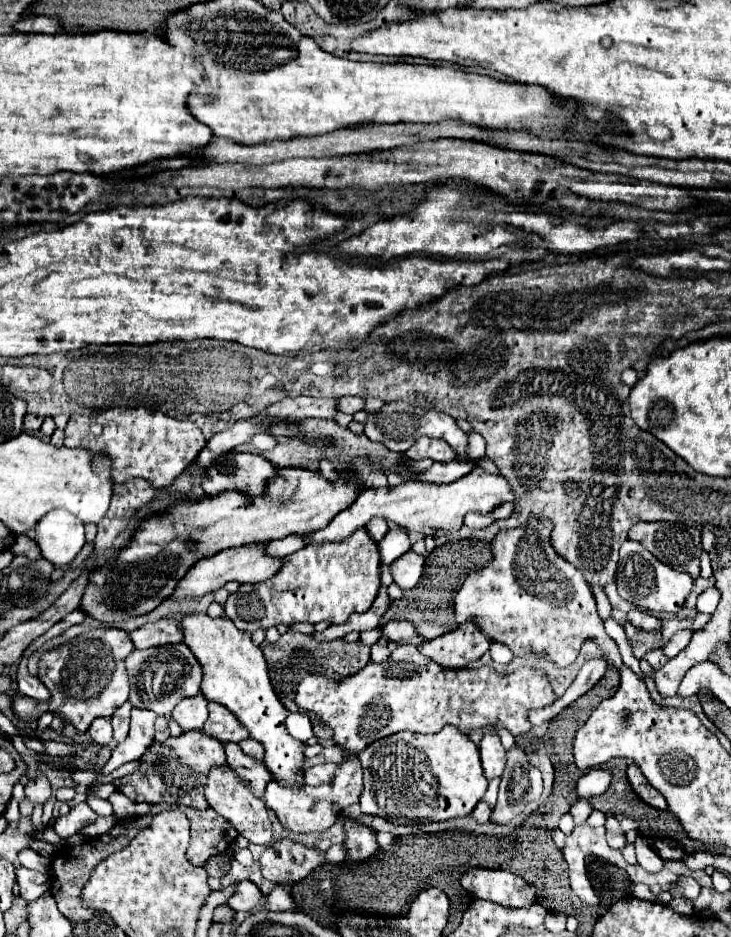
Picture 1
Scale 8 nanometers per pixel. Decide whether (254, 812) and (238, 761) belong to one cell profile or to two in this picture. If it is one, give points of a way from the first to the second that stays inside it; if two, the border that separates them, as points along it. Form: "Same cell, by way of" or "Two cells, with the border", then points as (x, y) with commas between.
Two cells, with the border (228, 766), (233, 769), (241, 783), (245, 784), (246, 788), (249, 788), (249, 791), (255, 797), (262, 798)

